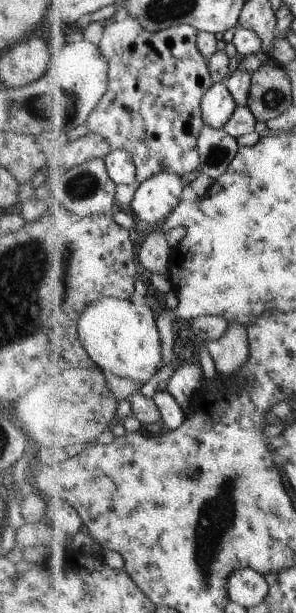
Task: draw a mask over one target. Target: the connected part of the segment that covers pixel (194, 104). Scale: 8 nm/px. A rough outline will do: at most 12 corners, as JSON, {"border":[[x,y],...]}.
{"border":[[108,21],[110,90],[82,132],[141,185],[202,169],[216,84],[199,30]]}

